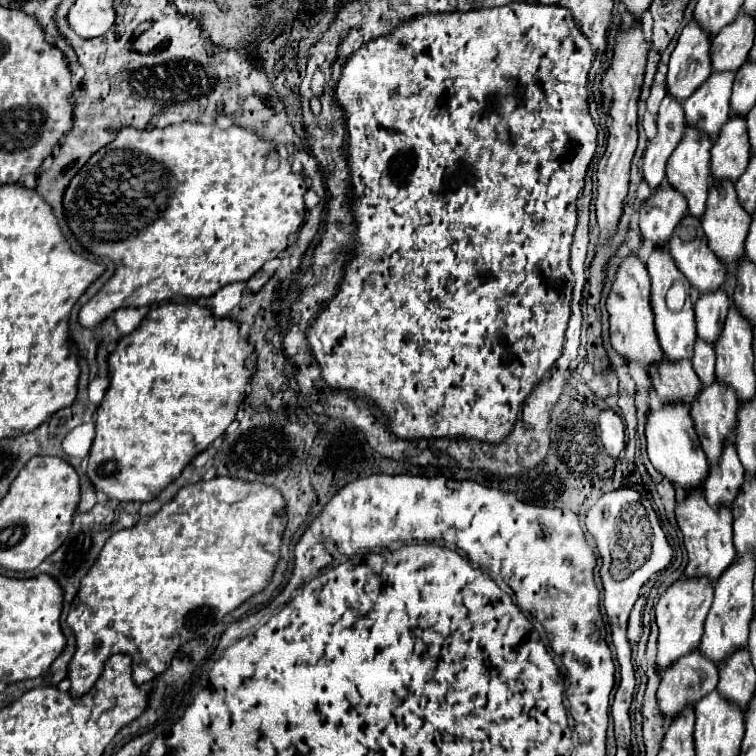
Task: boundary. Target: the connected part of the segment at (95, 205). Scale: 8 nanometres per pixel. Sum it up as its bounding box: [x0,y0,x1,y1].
[62,123,306,327]

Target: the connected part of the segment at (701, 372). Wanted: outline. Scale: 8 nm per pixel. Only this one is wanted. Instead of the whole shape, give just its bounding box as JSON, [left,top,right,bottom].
[692,341,716,385]

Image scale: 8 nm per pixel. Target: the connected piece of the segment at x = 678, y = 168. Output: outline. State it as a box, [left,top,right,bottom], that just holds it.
[666,133,712,219]

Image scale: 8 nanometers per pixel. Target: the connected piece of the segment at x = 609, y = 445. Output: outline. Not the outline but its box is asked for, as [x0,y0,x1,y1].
[598,411,624,459]

